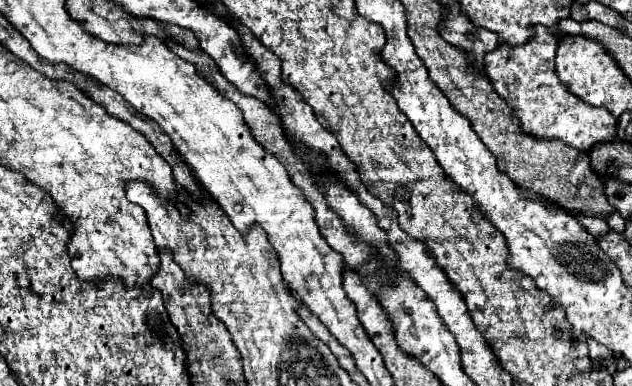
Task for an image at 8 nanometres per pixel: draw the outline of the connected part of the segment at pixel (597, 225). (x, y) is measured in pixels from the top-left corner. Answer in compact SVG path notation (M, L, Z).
M576 217L588 231L590 231L590 235L594 235L596 239L598 237L604 237L608 231L610 231L610 227L608 227L608 223L606 221L600 221L600 219L592 219L592 217Z

